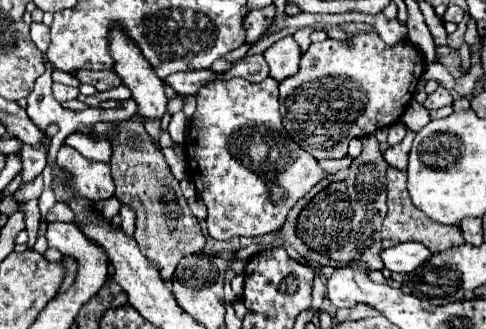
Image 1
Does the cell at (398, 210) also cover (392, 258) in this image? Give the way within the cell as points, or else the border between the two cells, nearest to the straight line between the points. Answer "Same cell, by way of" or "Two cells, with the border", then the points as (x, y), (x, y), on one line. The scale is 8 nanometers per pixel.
Two cells, with the border (382, 248), (389, 248), (398, 245), (399, 243), (415, 242), (427, 247), (427, 249), (429, 249), (429, 251), (432, 254)

